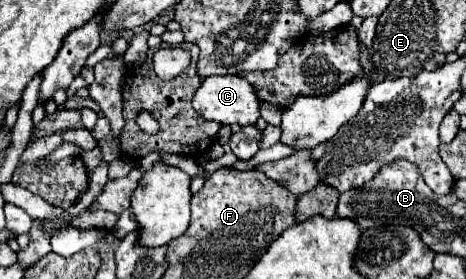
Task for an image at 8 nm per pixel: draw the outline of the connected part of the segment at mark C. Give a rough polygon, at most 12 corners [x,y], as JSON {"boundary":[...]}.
{"boundary":[[236,74],[204,78],[192,106],[220,124],[260,118],[254,86]]}

